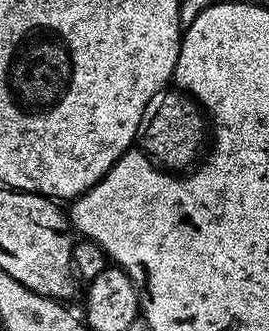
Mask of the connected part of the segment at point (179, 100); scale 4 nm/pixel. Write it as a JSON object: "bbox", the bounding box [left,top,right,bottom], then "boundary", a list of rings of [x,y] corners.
{"bbox":[137,89,207,173],"boundary":[[[166,89],[151,97],[151,101],[145,106],[137,133],[140,150],[154,163],[170,172],[181,173],[192,168],[206,150],[207,116],[197,100],[186,95],[184,91]]]}

